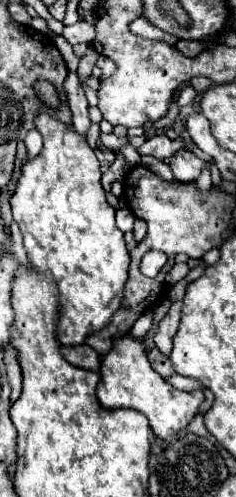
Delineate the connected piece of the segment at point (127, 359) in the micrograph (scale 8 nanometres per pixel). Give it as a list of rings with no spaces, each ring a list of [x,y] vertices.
[[[123,334],[113,340],[111,352],[101,360],[101,380],[97,384],[97,398],[103,408],[133,408],[147,416],[151,430],[161,438],[177,436],[197,414],[197,408],[205,400],[201,390],[181,392],[167,384],[149,364],[145,340],[137,340],[131,334]]]

